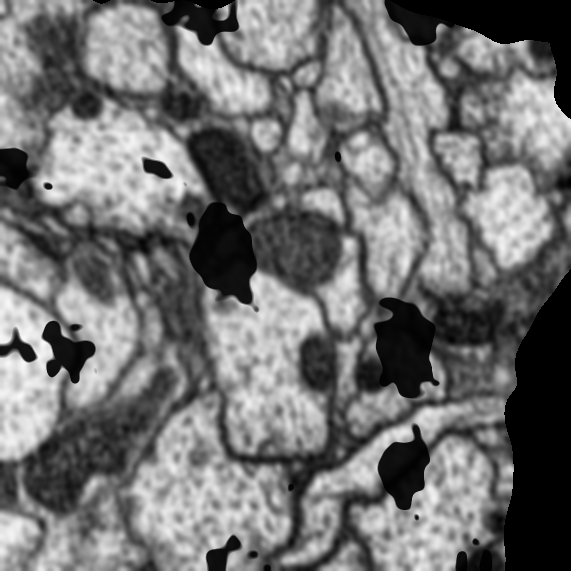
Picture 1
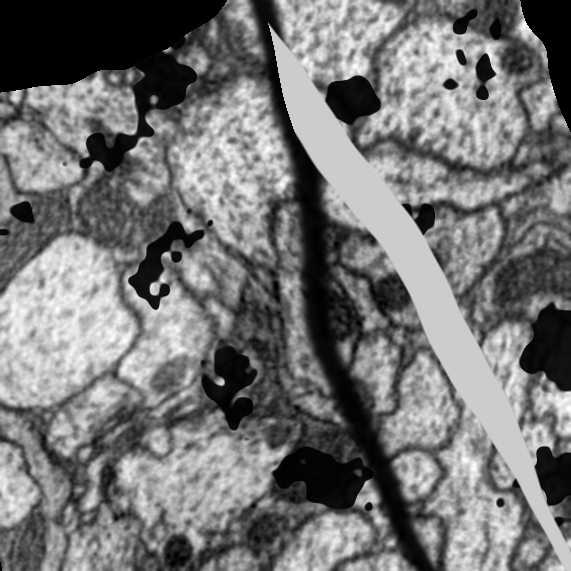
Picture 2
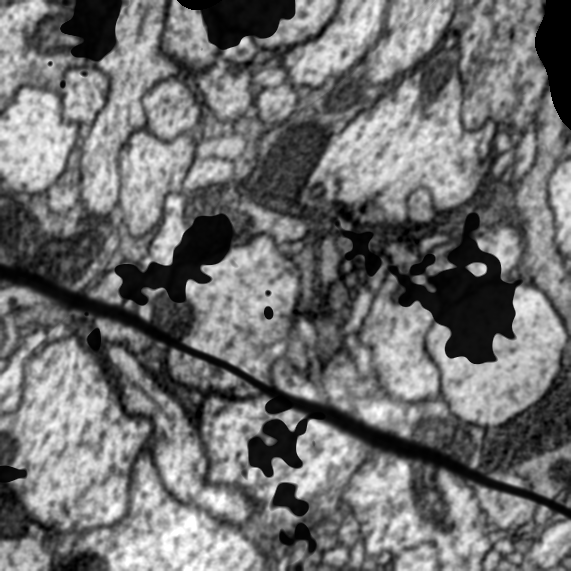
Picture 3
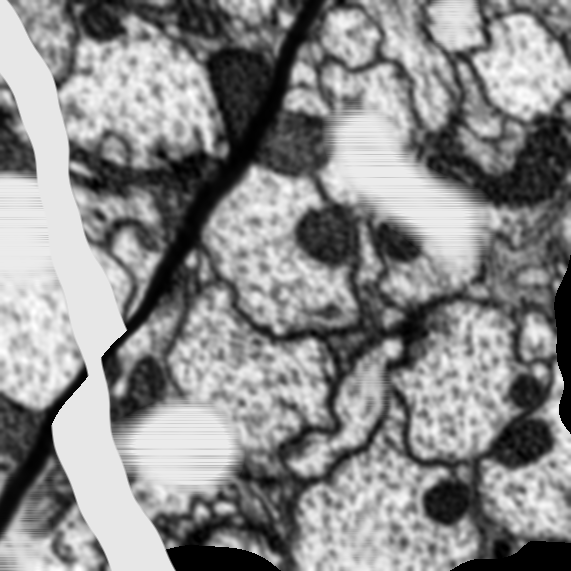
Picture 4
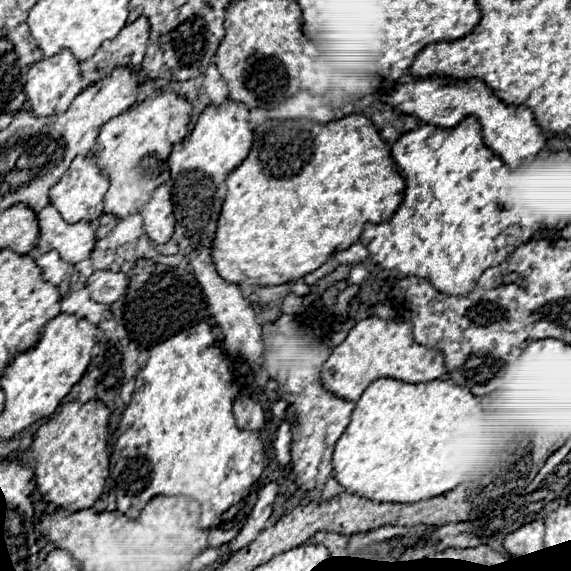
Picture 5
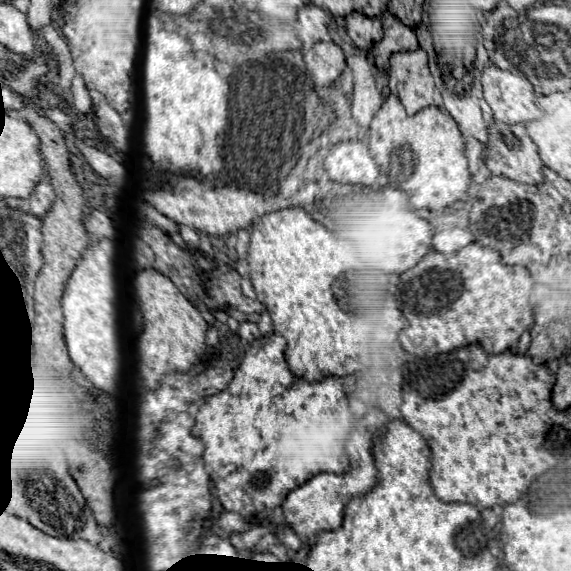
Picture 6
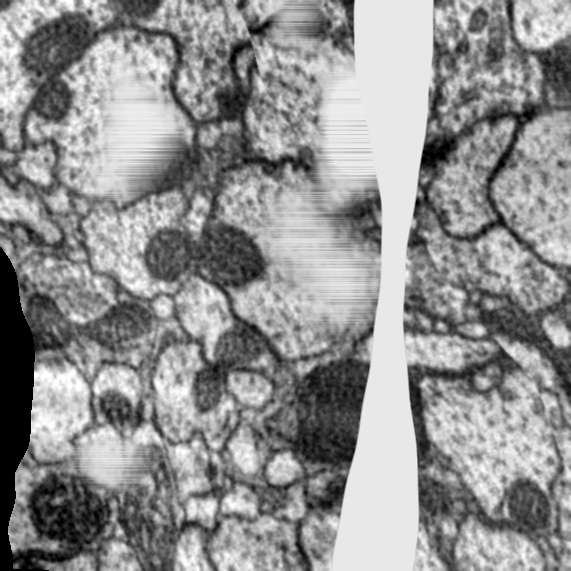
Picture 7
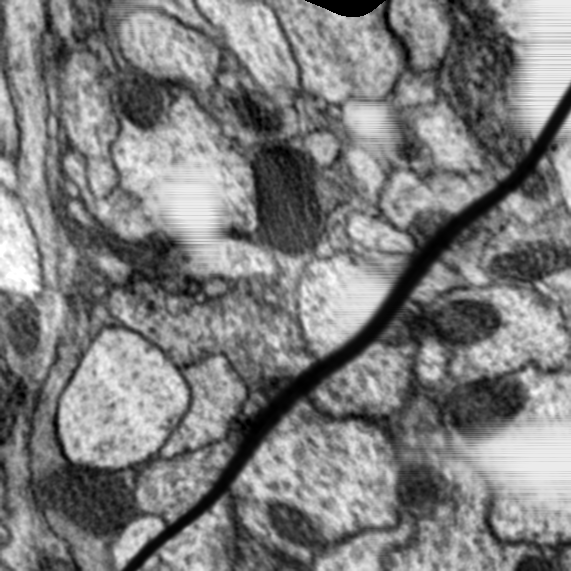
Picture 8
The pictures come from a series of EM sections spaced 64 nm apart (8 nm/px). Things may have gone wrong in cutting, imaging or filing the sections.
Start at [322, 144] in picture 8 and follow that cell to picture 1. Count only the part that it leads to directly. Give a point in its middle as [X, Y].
[268, 135]

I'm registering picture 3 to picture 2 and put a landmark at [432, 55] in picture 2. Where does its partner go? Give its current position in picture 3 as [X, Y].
[71, 491]

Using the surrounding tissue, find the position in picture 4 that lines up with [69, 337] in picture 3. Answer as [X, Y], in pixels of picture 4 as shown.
[477, 304]

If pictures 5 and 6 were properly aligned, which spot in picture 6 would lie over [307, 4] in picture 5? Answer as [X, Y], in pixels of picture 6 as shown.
[493, 364]

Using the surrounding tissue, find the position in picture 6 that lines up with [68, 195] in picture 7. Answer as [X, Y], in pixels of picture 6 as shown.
[542, 354]

